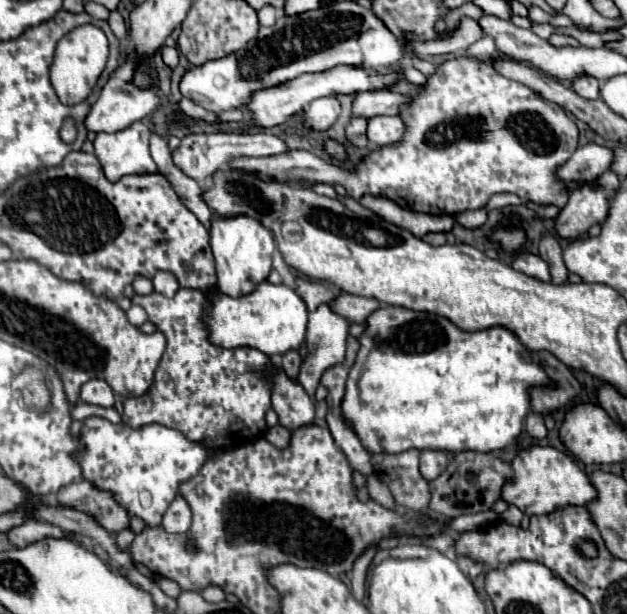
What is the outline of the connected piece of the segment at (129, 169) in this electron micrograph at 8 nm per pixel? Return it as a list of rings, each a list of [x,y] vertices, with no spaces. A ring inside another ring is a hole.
[[[136,121],[116,133],[98,133],[94,139],[94,155],[98,157],[108,181],[120,181],[126,175],[158,173],[148,149],[150,129]]]

